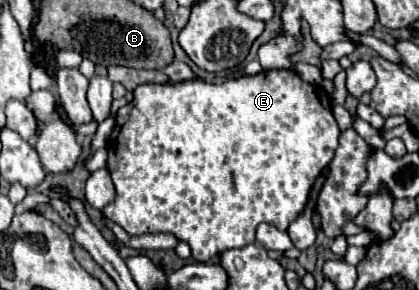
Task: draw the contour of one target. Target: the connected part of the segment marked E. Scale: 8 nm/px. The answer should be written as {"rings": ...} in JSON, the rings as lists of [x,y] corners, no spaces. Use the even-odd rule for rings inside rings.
{"rings":[[[263,70],[255,76],[243,76],[235,80],[227,80],[223,84],[209,84],[203,80],[189,80],[179,84],[141,84],[133,92],[133,102],[123,106],[115,120],[115,130],[107,142],[109,150],[109,162],[107,168],[111,172],[117,196],[115,200],[103,208],[105,218],[113,220],[121,228],[125,228],[129,234],[157,234],[157,232],[171,232],[179,240],[189,242],[193,250],[193,258],[197,262],[211,262],[217,254],[231,250],[231,248],[243,248],[247,244],[255,242],[255,228],[261,222],[269,222],[279,230],[287,230],[287,226],[305,210],[309,190],[321,170],[333,160],[337,140],[339,140],[339,126],[331,112],[331,100],[323,86],[309,84],[299,78],[295,70]]]}

